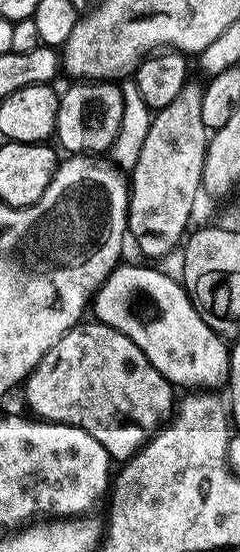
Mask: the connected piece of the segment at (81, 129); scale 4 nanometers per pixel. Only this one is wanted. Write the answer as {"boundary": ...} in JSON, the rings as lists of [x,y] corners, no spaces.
{"boundary":[[[77,81],[74,87],[69,87],[59,95],[57,104],[56,142],[61,142],[69,153],[105,153],[110,150],[119,133],[120,121],[123,117],[123,101],[120,86],[113,81]]]}

